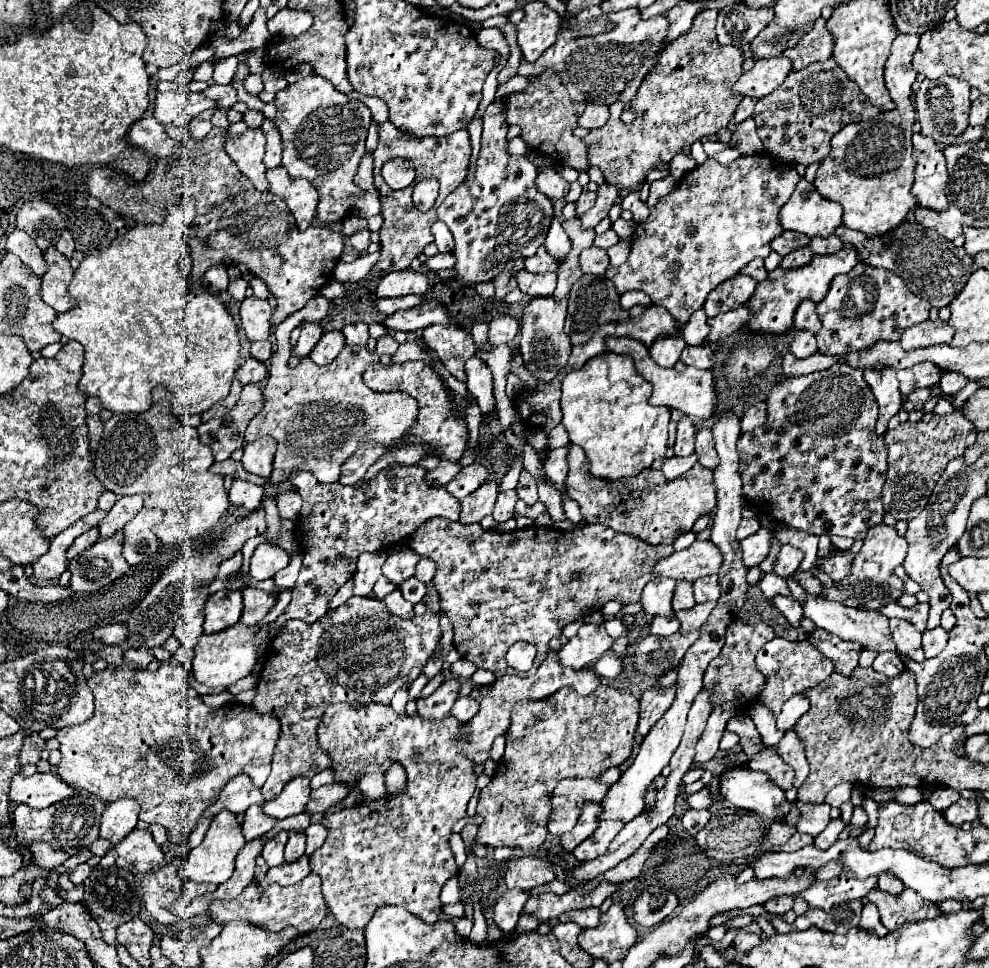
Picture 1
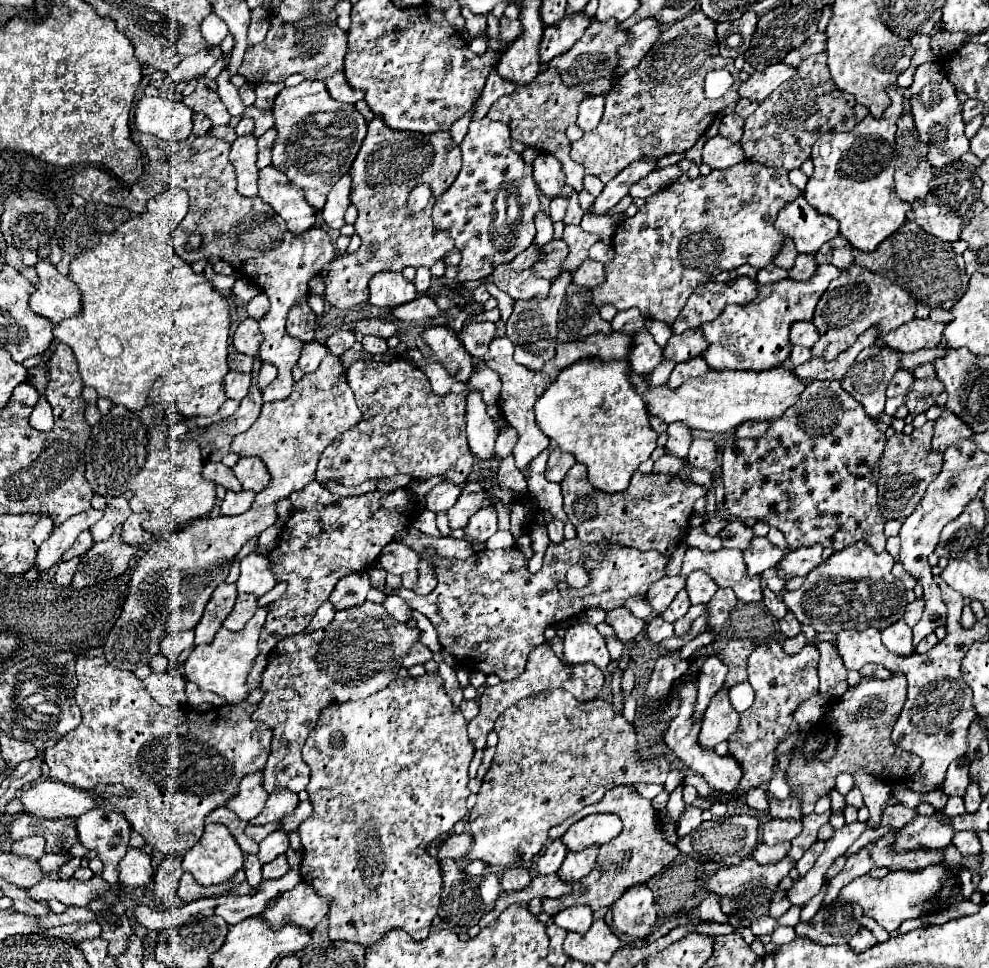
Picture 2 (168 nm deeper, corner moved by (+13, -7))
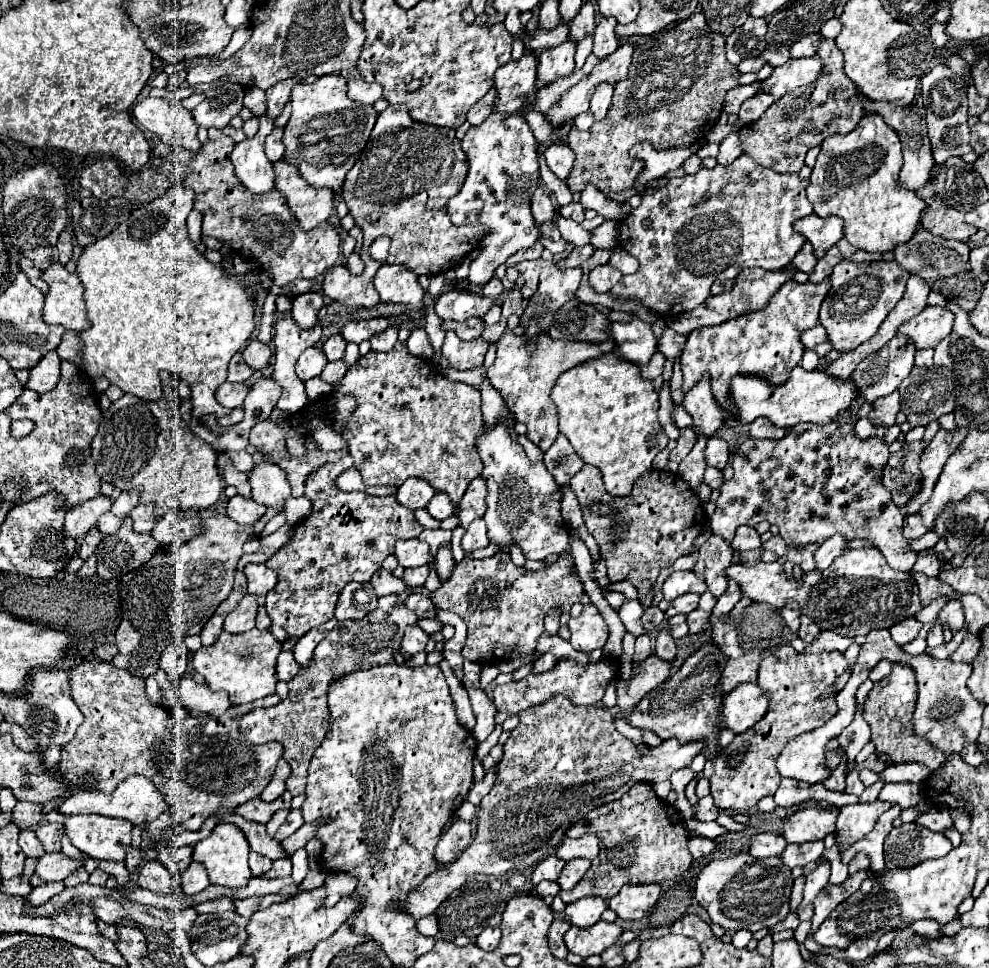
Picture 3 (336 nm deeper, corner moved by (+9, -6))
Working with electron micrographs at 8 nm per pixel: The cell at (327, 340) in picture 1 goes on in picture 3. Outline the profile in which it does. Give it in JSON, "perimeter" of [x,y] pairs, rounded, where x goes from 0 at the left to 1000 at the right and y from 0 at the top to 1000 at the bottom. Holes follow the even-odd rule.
{"perimeter":[[[316,357],[312,362],[308,362],[302,372],[300,372],[300,388],[304,393],[312,393],[325,386],[325,382],[329,380],[331,370],[327,366],[327,362],[323,357]]]}

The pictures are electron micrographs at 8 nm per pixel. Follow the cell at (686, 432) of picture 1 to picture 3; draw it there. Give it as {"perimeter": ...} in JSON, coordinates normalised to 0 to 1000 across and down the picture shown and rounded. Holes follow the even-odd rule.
{"perimeter":[[[699,442],[689,443],[687,455],[685,455],[685,463],[676,469],[676,475],[678,477],[689,477],[699,467],[701,461],[703,461],[703,446]]]}

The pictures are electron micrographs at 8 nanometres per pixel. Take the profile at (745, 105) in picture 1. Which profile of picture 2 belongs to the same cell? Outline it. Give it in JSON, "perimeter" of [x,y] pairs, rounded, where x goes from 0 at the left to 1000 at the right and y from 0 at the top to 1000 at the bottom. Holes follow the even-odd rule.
{"perimeter":[[[747,102],[743,115],[745,115],[745,119],[749,119],[751,123],[755,123],[755,121],[765,113],[765,108],[767,108],[767,106],[761,104],[761,102]]]}

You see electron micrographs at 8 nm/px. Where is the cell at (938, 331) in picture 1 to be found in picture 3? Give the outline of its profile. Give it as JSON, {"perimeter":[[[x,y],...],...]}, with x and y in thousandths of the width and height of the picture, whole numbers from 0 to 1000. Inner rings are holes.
{"perimeter":[[[937,316],[931,324],[911,335],[907,345],[915,345],[923,351],[927,362],[945,360],[964,339],[964,322],[949,316]]]}

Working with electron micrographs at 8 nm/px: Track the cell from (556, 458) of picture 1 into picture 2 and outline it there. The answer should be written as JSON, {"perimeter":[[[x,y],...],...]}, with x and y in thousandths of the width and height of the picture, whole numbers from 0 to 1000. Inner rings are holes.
{"perimeter":[[[561,462],[555,470],[555,476],[553,476],[553,487],[551,487],[551,493],[553,497],[559,497],[559,499],[567,499],[573,491],[573,487],[581,480],[581,472],[567,466],[565,462]]]}

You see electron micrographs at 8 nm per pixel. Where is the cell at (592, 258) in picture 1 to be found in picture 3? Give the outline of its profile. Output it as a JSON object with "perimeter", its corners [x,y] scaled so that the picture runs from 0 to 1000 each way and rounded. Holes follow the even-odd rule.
{"perimeter":[[[608,273],[608,275],[604,275],[604,277],[598,279],[598,283],[596,283],[596,293],[598,293],[600,300],[604,300],[604,302],[616,302],[618,295],[628,289],[628,285],[630,285],[630,283],[628,283],[624,277],[620,277],[620,275],[616,275],[616,273]]]}

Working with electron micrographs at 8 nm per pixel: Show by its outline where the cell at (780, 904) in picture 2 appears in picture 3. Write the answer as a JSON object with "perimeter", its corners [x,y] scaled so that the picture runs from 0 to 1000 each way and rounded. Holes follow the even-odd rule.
{"perimeter":[[[806,907],[804,913],[802,913],[802,919],[800,919],[800,930],[798,930],[798,938],[804,942],[806,936],[810,934],[810,928],[812,928],[812,913],[814,909],[812,907]]]}

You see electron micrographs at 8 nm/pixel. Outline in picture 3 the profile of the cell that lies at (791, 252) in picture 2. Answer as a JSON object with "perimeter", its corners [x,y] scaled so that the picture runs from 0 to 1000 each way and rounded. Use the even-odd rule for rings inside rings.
{"perimeter":[[[816,250],[808,260],[806,260],[806,264],[802,267],[802,275],[806,277],[806,279],[810,279],[810,281],[820,281],[822,279],[822,275],[824,275],[824,271],[826,271],[826,267],[820,262],[820,252]]]}

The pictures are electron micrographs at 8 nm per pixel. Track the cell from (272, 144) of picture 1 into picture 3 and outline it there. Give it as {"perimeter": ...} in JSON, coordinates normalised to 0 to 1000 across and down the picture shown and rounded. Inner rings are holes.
{"perimeter":[[[278,132],[272,140],[270,140],[270,145],[268,145],[268,159],[270,159],[270,163],[274,165],[274,167],[280,167],[280,165],[284,165],[286,163],[286,147],[284,147],[284,143],[286,143],[286,132]]]}

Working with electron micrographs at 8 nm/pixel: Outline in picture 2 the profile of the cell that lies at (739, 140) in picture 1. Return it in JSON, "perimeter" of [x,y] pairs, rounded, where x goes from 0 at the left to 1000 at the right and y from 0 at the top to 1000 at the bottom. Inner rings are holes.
{"perimeter":[[[737,117],[729,123],[729,129],[727,129],[727,137],[731,142],[735,142],[737,146],[747,146],[749,139],[751,139],[751,123],[743,117]]]}

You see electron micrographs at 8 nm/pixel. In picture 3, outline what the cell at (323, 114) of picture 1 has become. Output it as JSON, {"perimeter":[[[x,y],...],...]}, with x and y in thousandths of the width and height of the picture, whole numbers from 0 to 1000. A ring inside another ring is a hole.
{"perimeter":[[[325,79],[316,87],[298,87],[296,95],[294,95],[294,110],[296,110],[296,116],[294,116],[294,122],[288,130],[288,140],[286,140],[286,149],[288,149],[288,163],[286,165],[292,167],[294,171],[298,169],[300,176],[304,178],[304,184],[308,188],[312,188],[314,192],[335,194],[339,200],[343,200],[347,186],[349,186],[349,180],[363,165],[363,161],[373,145],[373,138],[375,138],[379,124],[381,124],[381,116],[377,114],[377,110],[369,110],[365,105],[353,103],[351,101],[351,85],[345,79]],[[333,143],[335,145],[347,143],[347,149],[335,149],[335,153],[325,153],[323,147],[333,145]]]}

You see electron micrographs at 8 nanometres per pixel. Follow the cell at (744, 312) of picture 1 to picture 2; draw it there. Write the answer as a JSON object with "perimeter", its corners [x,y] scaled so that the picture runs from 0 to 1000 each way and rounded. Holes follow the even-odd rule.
{"perimeter":[[[707,340],[693,342],[689,346],[680,346],[676,354],[672,356],[672,371],[678,371],[683,375],[691,375],[695,371],[701,371],[703,367],[709,367],[713,363],[715,354],[713,348],[709,348]]]}

